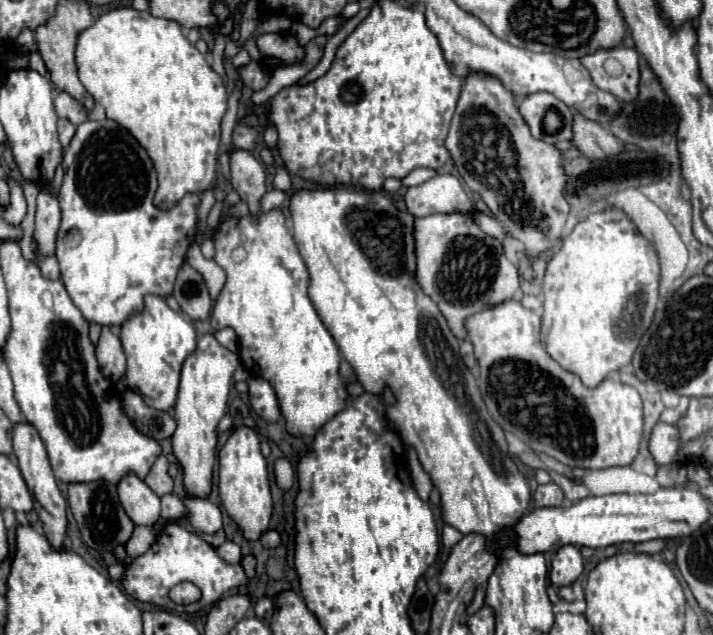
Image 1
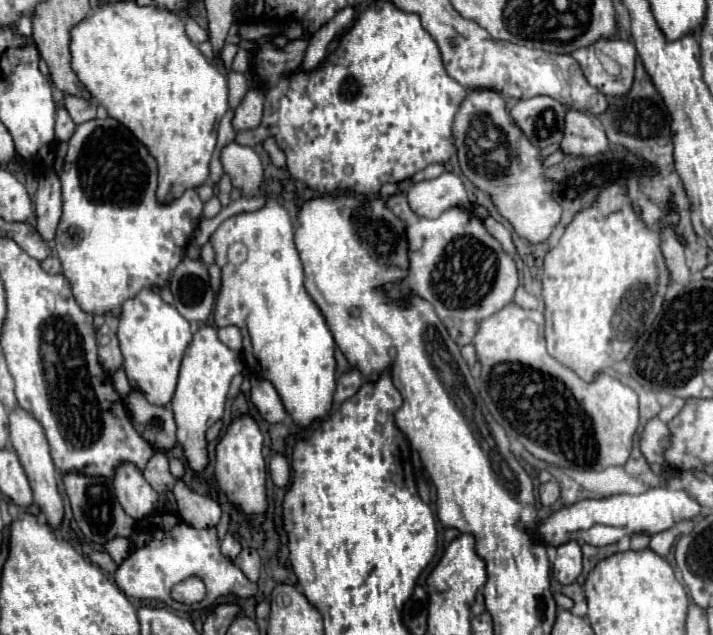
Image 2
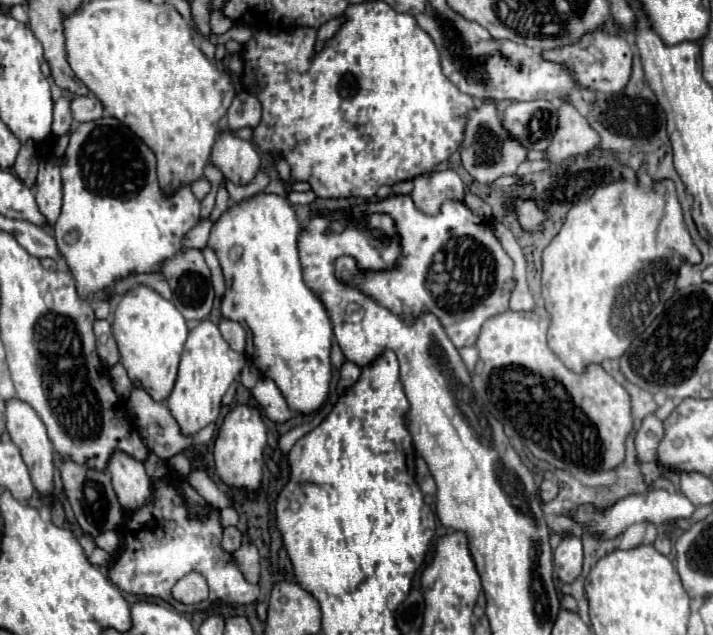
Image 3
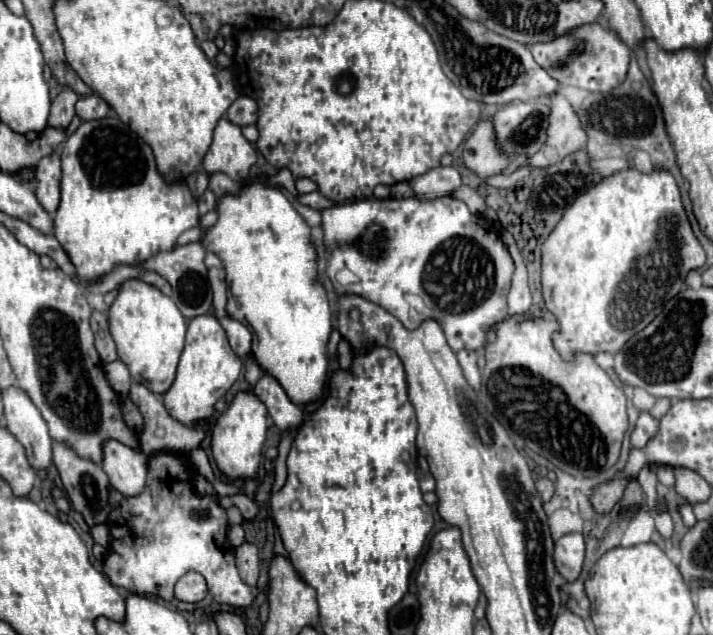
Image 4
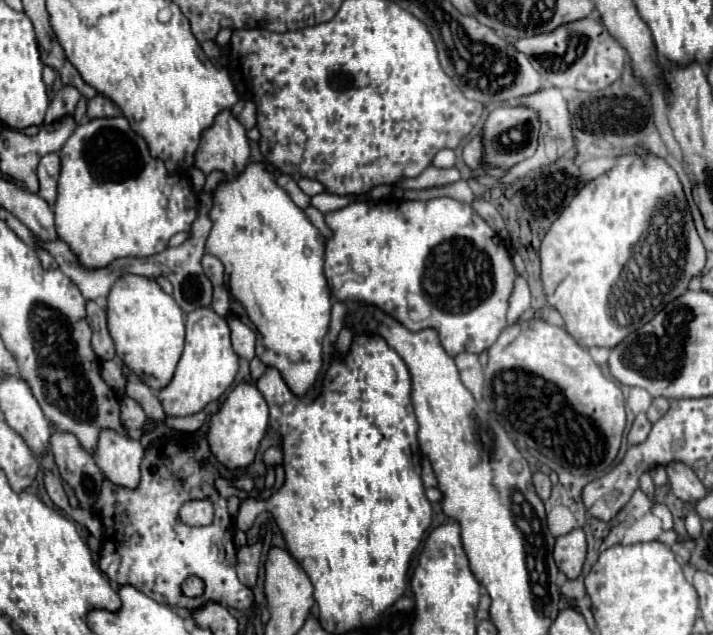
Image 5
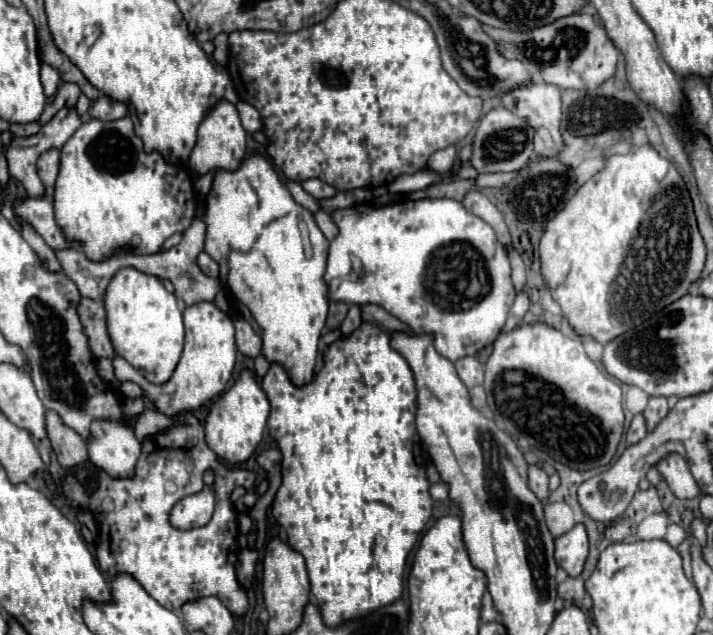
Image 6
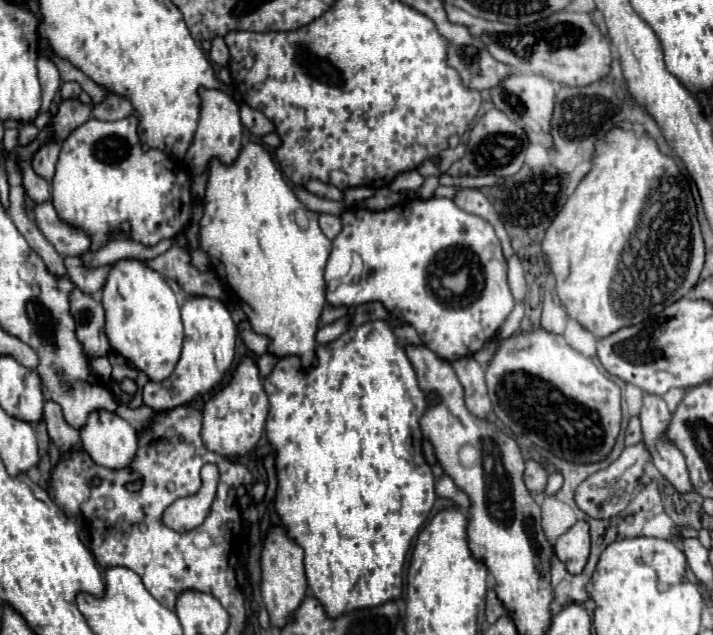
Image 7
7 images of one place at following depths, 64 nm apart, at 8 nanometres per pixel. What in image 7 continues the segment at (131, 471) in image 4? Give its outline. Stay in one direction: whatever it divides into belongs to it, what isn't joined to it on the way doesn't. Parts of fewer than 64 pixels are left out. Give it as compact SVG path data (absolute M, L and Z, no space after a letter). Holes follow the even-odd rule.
M108 410L90 412L86 424L80 428L82 448L106 468L124 468L136 454L136 430L118 414Z

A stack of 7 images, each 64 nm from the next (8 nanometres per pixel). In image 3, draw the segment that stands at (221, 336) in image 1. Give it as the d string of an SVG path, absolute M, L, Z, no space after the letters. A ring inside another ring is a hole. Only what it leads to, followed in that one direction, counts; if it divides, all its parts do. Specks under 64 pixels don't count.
M220 320L218 326L220 326L220 332L224 332L224 340L228 340L230 348L242 354L246 348L246 330L232 320Z

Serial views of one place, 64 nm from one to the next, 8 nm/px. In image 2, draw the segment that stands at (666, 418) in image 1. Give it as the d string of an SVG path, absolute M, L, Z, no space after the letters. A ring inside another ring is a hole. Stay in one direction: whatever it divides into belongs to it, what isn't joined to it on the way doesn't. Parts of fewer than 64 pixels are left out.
M674 398L674 400L672 400L672 404L668 404L668 406L664 406L664 408L660 410L658 418L660 418L662 422L668 422L668 420L672 420L672 418L676 416L676 412L680 412L680 408L682 408L682 406L684 406L684 400Z

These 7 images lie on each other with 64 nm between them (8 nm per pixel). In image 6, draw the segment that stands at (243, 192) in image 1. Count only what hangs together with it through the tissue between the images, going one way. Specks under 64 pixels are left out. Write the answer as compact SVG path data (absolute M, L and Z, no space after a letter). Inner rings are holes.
M218 100L204 116L202 124L198 126L198 140L196 146L188 158L188 168L194 176L202 176L206 172L212 172L216 168L224 170L236 170L240 162L246 156L246 132L240 124L238 110L228 100Z

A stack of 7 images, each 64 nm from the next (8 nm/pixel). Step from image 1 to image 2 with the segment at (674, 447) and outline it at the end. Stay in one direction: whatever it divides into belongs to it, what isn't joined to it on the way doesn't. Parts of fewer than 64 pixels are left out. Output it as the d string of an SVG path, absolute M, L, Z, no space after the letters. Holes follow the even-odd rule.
M652 418L648 420L648 424L644 426L644 432L640 436L640 450L642 456L652 464L664 464L664 448L668 446L668 426L658 420Z

